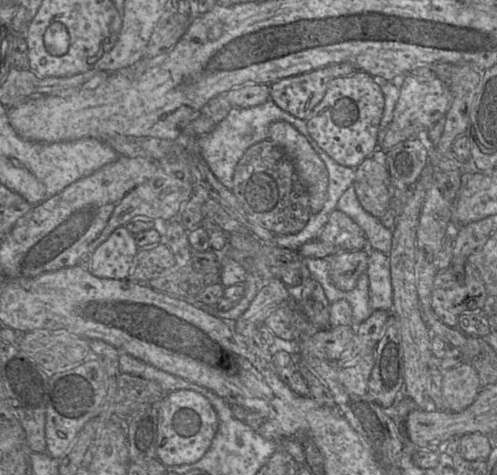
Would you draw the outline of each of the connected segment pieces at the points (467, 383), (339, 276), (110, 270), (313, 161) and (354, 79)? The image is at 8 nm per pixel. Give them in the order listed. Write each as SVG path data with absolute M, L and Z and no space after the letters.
M467 362L444 372L442 392L448 411L465 410L475 401L481 389L477 371Z
M369 250L342 251L329 256L330 278L342 291L355 288L361 274L366 273Z
M120 226L92 252L90 272L99 278L127 280L138 250L134 235Z
M286 121L272 123L268 139L282 147L293 161L299 180L308 192L311 214L321 211L327 200L329 177L317 152L305 136Z
M364 71L333 78L325 96L307 119L312 138L338 164L355 169L378 149L378 130L384 110L381 83Z

